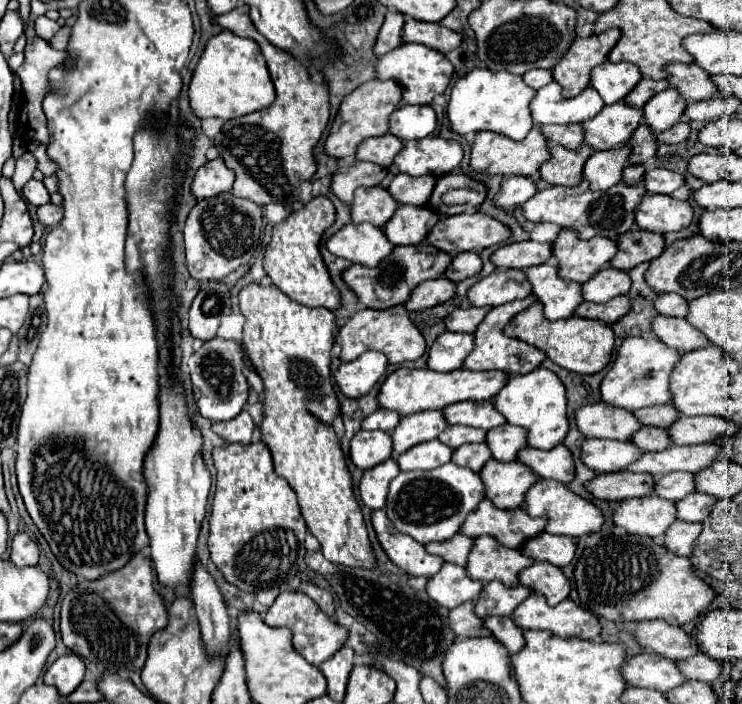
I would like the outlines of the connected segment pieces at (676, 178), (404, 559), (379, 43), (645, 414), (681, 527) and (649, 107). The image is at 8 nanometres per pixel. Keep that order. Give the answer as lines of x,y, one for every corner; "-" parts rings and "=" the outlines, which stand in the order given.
665,168
647,170
643,176
643,182
645,182
647,192
651,192
651,194
673,194
677,188
681,188
685,184
681,174
665,170
=
373,510
371,524
377,534
377,540
381,542
381,548
385,550
389,560
403,572
411,576
433,576
443,566
441,558
429,556
425,552
425,546
417,544
411,536
393,532
393,526
389,524
389,518
383,510
=
387,12
385,14
385,22
377,34
373,52
377,56
395,50
397,46
401,46
401,26
405,24
405,18
399,12
=
661,404
661,406
651,406
651,408
641,408
633,412
635,418
643,426
657,426
657,428
669,428
673,420
677,418
677,410
673,410
673,404
=
675,520
663,534
663,546
677,556
689,556
693,550
693,540
699,536
699,532
701,524
=
667,88
659,94
655,94
645,106
643,106
643,122
655,132
663,132
667,128
671,128
681,114
685,112
685,100
681,100
677,96
677,92
673,92
673,88

